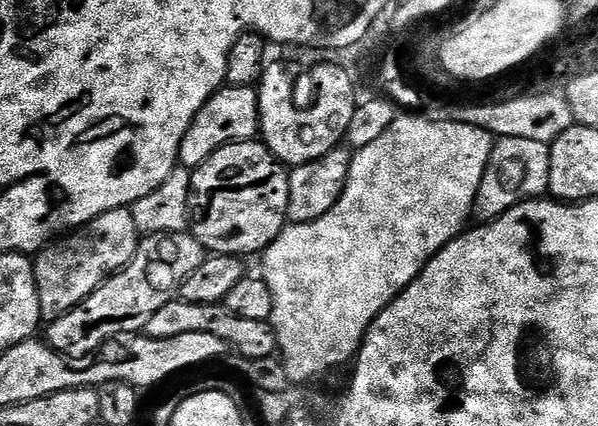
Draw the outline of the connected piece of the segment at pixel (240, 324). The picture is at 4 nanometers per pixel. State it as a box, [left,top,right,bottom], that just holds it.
[146,297,277,359]

